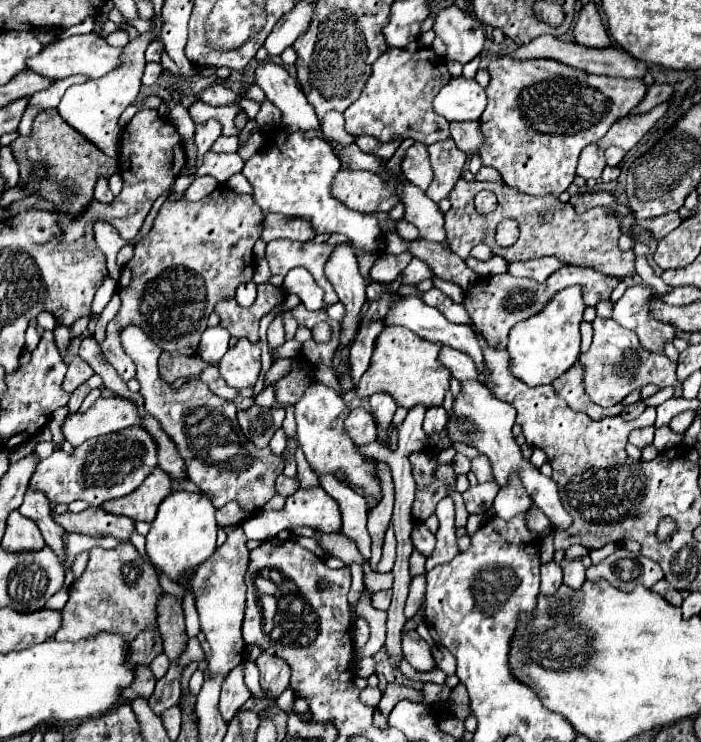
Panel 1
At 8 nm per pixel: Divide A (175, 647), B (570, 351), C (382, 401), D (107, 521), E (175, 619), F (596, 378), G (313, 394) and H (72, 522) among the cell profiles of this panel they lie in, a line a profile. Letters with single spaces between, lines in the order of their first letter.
A E
B
C
D H
F
G

